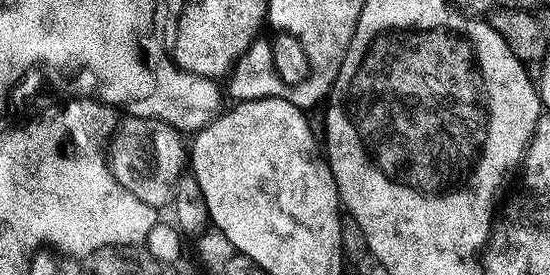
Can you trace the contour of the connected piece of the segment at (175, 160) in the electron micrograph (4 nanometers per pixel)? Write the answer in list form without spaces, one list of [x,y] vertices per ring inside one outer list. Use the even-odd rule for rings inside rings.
[[[126,117],[118,125],[107,150],[109,170],[119,185],[127,192],[131,192],[131,196],[139,196],[139,200],[143,200],[143,204],[164,208],[168,202],[170,205],[174,201],[177,184],[187,170],[187,142],[186,139],[184,142],[181,138],[185,139],[182,131],[169,124],[163,124],[157,118]]]

